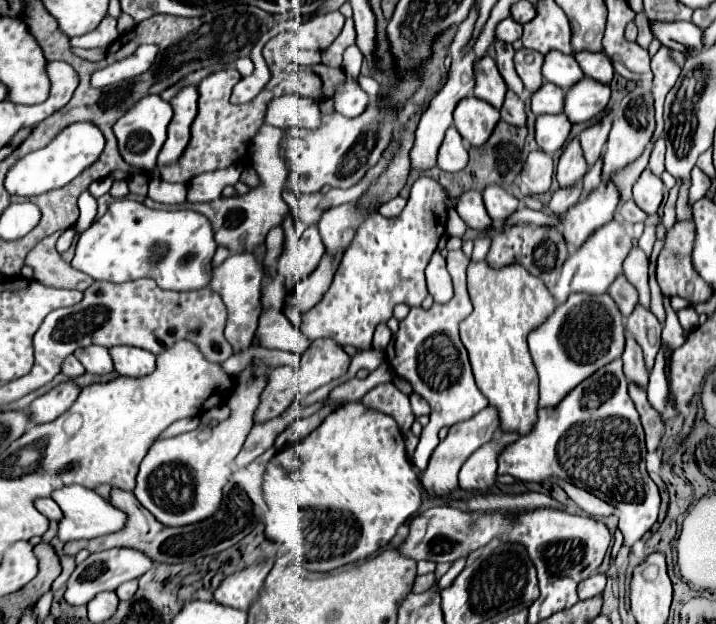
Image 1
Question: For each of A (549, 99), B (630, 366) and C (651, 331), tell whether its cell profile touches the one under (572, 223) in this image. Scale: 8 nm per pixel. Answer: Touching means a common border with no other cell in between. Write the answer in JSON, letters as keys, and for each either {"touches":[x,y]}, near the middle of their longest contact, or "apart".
{"A":"apart","B":"apart","C":"apart"}

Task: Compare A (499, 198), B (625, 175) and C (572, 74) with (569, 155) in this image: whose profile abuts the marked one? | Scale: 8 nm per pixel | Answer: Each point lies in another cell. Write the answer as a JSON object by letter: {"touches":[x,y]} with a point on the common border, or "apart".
{"A":"apart","B":"apart","C":"apart"}

